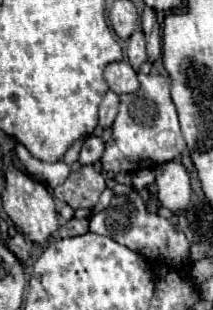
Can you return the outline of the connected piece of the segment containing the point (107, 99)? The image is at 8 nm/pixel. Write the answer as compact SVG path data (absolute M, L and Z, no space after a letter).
M108 90L104 94L104 98L102 98L102 102L100 102L100 108L98 108L98 112L100 112L100 126L102 128L112 126L112 122L116 118L116 112L118 112L118 104L120 104L118 94L114 94L114 92Z

